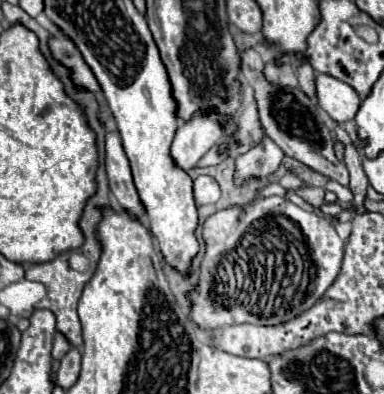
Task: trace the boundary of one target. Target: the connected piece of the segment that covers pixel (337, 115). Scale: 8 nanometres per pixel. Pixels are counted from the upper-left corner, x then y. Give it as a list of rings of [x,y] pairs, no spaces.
[[[331,75],[317,77],[317,103],[337,123],[351,121],[361,107],[361,99],[359,99],[357,91],[351,85],[343,83]]]

